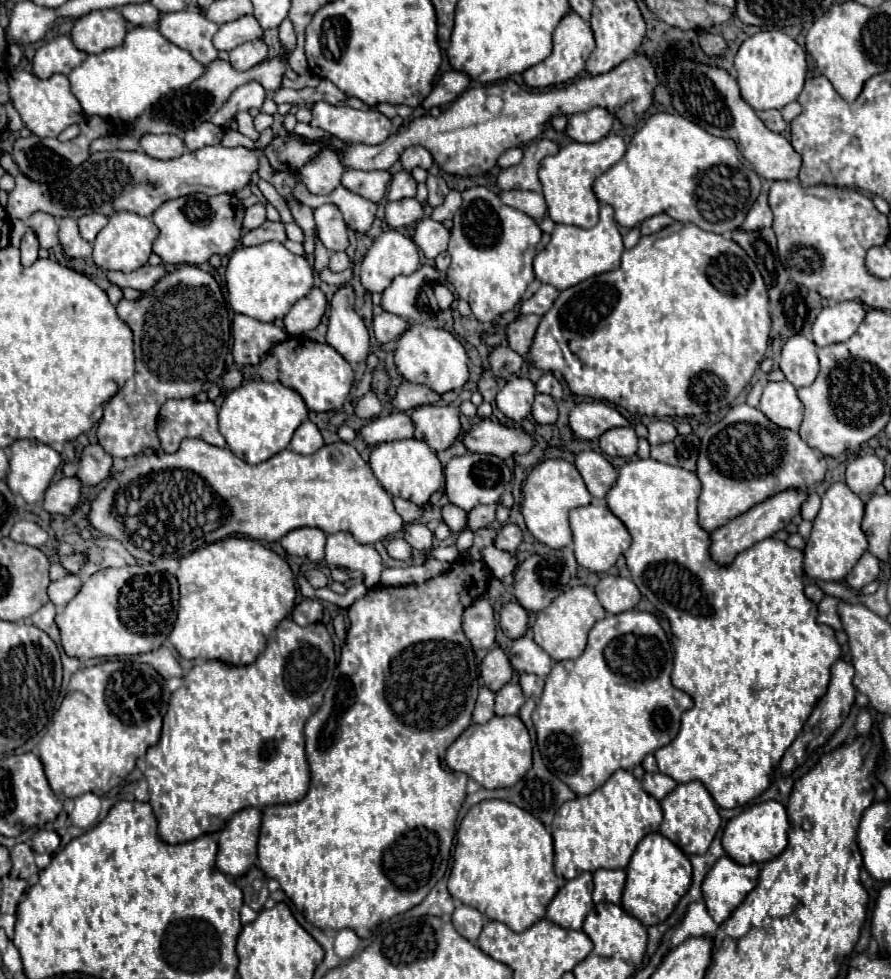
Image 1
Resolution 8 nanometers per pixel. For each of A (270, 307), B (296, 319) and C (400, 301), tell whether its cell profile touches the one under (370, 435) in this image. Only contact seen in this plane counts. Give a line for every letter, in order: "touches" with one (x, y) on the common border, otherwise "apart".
A: apart
B: apart
C: apart

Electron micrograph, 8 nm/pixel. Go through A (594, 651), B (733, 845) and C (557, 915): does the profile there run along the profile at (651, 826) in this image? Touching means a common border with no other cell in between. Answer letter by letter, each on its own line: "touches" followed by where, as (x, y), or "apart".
A: touches (605, 782)
B: apart
C: touches (578, 875)

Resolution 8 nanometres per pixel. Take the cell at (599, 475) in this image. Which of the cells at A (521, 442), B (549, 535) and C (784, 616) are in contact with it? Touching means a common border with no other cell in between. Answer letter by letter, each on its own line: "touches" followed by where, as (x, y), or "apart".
A: apart
B: touches (583, 481)
C: touches (611, 486)

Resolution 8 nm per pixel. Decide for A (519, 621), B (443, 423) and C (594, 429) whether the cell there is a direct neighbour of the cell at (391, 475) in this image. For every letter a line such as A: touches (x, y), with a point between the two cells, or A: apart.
A: apart
B: touches (425, 443)
C: apart

